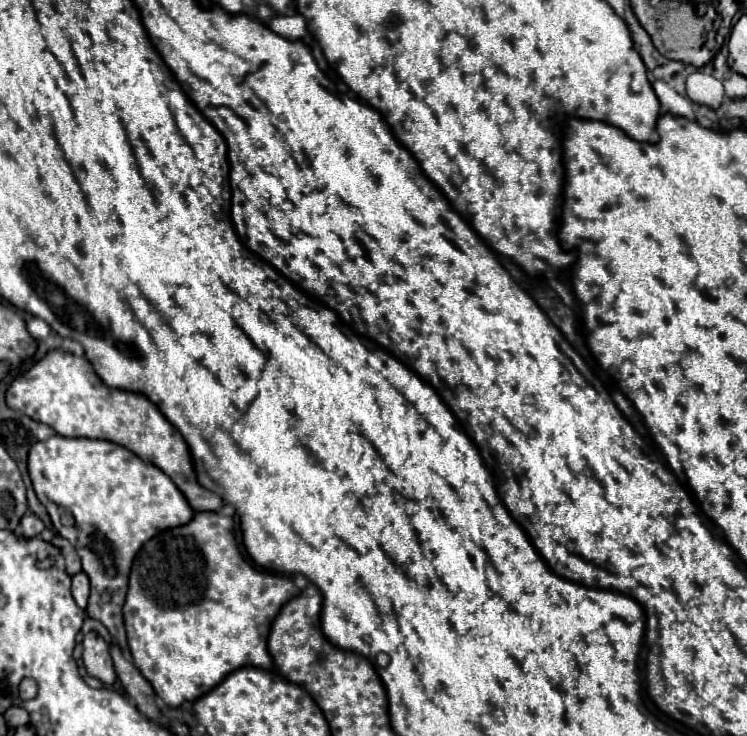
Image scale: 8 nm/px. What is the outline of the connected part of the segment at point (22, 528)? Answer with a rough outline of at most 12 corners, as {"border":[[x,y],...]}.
{"border":[[32,512],[24,514],[18,532],[26,538],[40,536],[44,524]]}

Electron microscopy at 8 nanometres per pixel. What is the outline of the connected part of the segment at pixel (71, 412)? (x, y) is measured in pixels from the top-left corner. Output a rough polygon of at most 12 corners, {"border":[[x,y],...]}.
{"border":[[48,352],[6,404],[60,436],[98,438],[218,512],[186,440],[142,394],[108,388],[84,356]]}

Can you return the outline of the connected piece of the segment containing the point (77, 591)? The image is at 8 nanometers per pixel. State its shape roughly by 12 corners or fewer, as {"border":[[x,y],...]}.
{"border":[[84,572],[72,576],[72,596],[86,608],[90,584]]}

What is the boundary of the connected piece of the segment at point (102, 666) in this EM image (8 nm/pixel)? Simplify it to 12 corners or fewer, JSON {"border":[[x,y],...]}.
{"border":[[96,632],[84,634],[86,672],[104,684],[116,674],[108,644]]}

